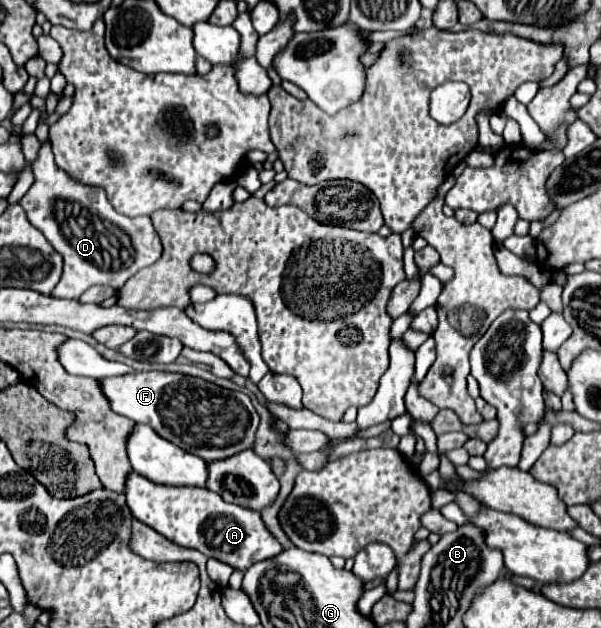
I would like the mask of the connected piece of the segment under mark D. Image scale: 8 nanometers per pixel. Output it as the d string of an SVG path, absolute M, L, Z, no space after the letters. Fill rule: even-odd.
M50 142L42 144L36 160L30 166L34 174L34 184L20 198L20 206L26 210L28 220L36 228L40 228L46 240L64 258L64 274L58 286L54 288L52 296L80 298L80 294L84 294L94 284L108 284L114 290L118 290L132 274L136 274L144 266L152 266L160 258L162 246L150 216L128 218L116 212L108 202L106 190L102 186L82 184L56 166ZM112 232L126 234L130 246L122 242L112 244Z

